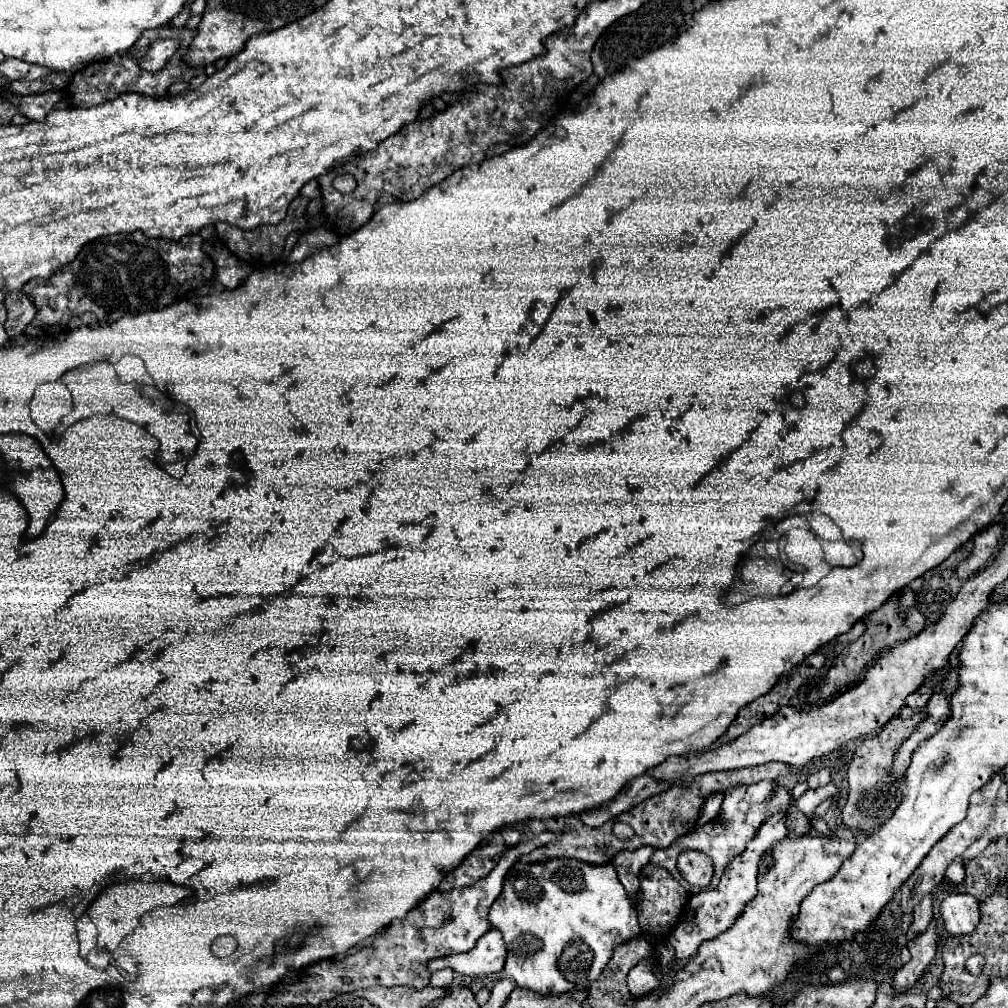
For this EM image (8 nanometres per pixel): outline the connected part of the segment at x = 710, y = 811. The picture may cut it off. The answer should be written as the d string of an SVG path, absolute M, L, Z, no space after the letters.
M712 793L706 803L702 805L702 811L700 811L700 819L698 819L698 827L706 825L708 821L714 821L720 813L720 805L722 805L722 799L724 799L724 793Z

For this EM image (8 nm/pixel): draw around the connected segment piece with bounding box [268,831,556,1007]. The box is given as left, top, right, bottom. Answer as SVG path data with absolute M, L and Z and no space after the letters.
M546 831L534 839L518 843L514 849L506 851L500 857L500 861L496 863L494 871L488 877L476 881L470 887L452 889L450 893L432 891L404 919L392 921L382 935L376 935L370 947L364 947L358 953L348 955L342 961L328 959L328 961L314 963L312 967L306 967L302 981L298 985L284 985L284 983L278 985L274 995L270 995L268 1001L272 1001L276 1007L292 1007L292 1005L318 1007L322 1001L332 999L334 993L348 993L360 987L374 987L374 985L386 985L386 987L408 985L416 989L426 987L428 985L426 961L470 951L476 945L476 941L492 929L488 925L488 911L494 899L502 891L502 881L510 865L518 861L520 855L532 851L534 847L550 843L552 839L556 839L556 835Z

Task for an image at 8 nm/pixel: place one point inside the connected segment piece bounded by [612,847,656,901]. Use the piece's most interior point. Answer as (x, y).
(628, 863)

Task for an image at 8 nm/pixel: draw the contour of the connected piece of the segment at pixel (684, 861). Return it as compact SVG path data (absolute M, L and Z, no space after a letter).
M682 851L678 855L678 871L690 885L698 885L706 889L714 875L714 865L708 855L698 851Z

